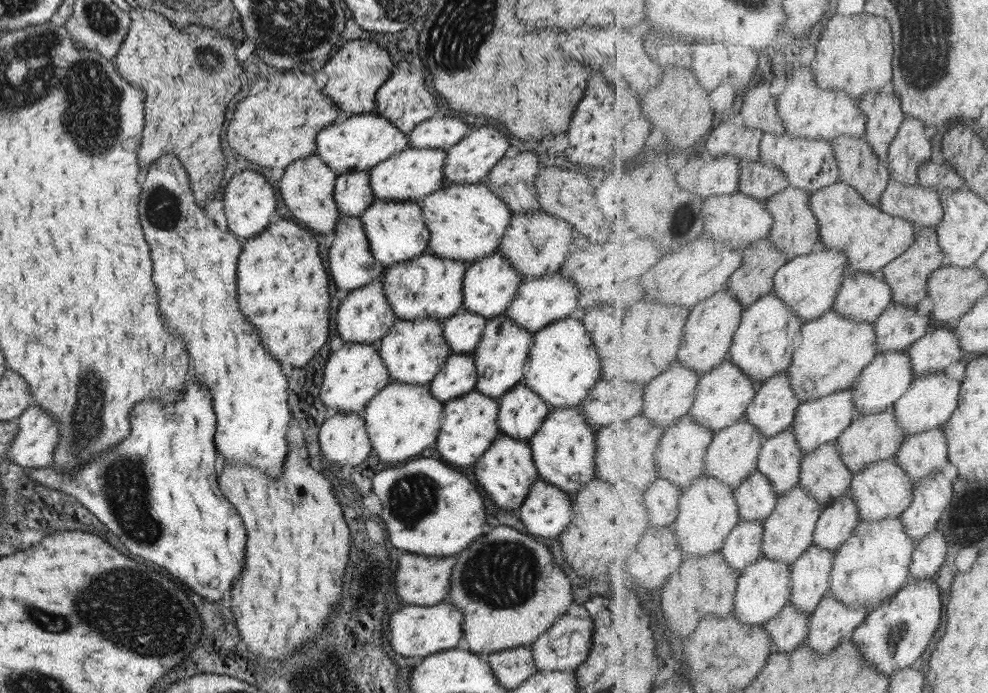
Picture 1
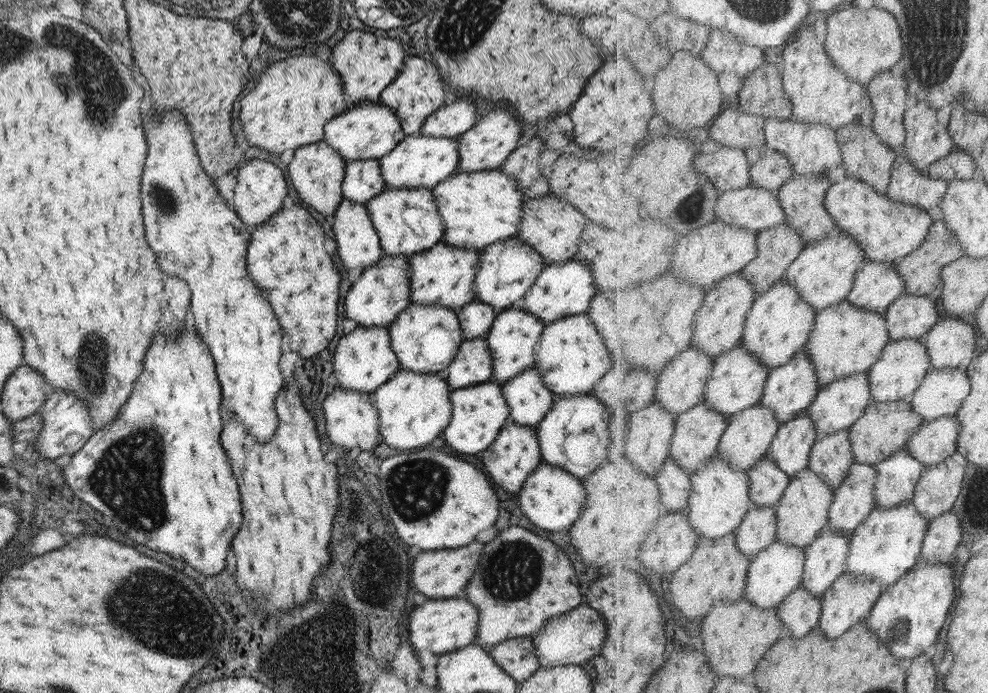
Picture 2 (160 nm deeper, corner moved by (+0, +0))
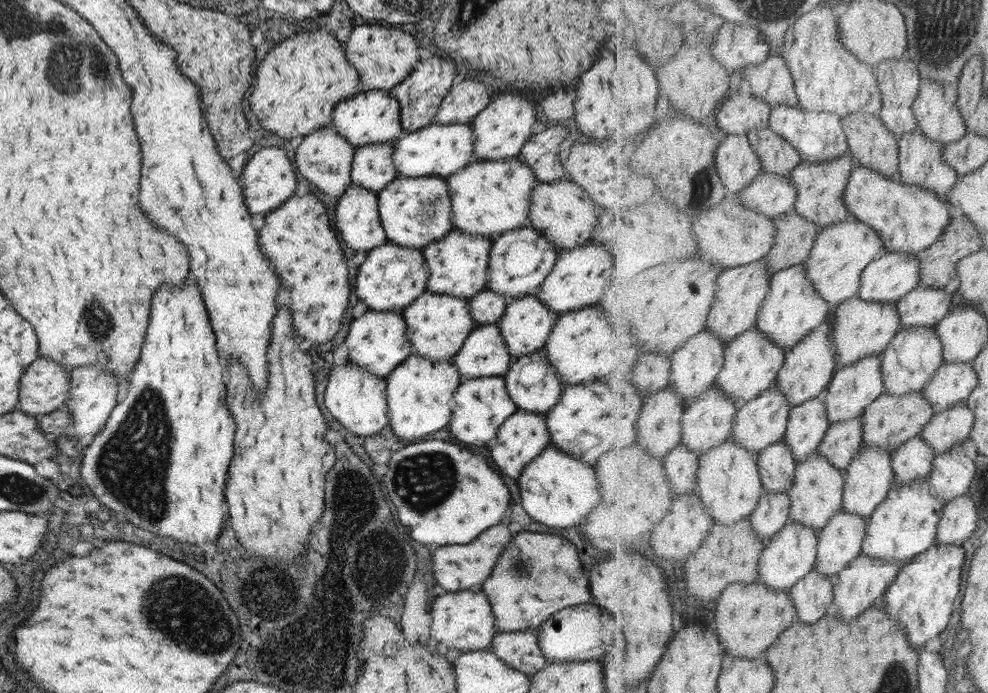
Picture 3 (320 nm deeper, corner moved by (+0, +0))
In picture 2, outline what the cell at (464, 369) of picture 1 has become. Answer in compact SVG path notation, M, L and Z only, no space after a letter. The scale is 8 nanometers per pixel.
M484 335L463 340L454 359L443 370L450 390L489 381L493 374L491 356Z

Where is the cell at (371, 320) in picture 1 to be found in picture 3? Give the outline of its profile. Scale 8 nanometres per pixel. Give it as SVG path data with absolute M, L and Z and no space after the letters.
M386 241L366 253L365 260L358 266L353 292L369 311L402 310L425 290L427 270L421 248Z

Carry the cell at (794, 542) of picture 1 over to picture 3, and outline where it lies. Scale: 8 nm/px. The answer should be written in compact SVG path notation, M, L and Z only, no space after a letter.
M820 452L813 453L807 460L796 466L796 479L788 491L792 498L790 521L813 527L815 530L825 528L829 521L844 508L844 486L846 476Z

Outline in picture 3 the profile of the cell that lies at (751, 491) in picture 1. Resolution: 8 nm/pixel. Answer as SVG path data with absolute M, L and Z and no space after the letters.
M781 440L768 446L758 455L760 473L764 482L764 493L787 493L796 479L798 462L792 448Z

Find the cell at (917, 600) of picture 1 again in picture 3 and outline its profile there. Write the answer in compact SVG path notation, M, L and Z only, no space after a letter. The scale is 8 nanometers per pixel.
M935 543L928 551L917 555L900 569L898 578L883 596L885 610L904 624L909 640L923 646L931 638L939 636L947 626L955 610L955 600L961 594L961 570L965 564L965 548L961 545Z

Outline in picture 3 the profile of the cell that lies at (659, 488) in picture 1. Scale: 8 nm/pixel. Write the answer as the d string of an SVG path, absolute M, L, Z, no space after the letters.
M683 442L665 457L665 472L676 497L687 497L697 491L700 457Z

